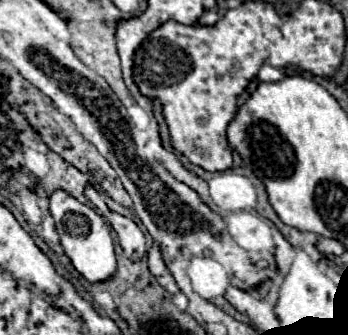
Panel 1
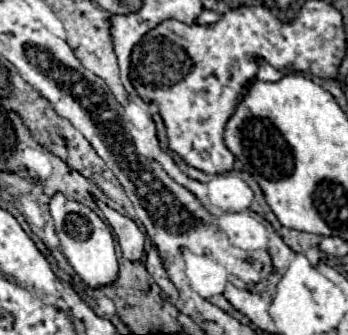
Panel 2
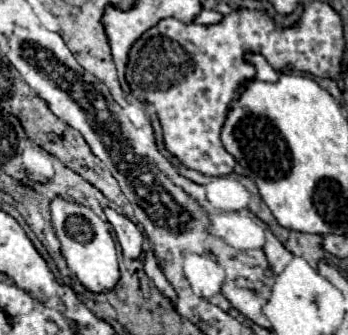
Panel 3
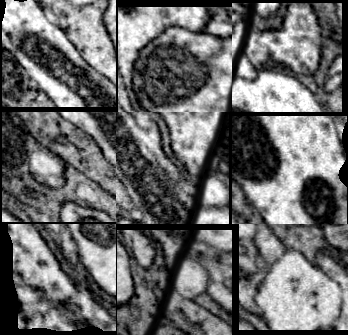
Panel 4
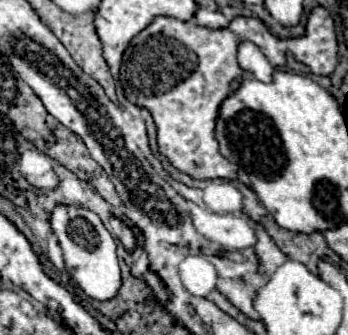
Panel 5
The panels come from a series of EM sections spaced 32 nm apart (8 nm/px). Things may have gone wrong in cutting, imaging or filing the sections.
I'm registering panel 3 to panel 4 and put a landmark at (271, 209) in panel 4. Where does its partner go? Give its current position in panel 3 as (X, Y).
(282, 209)

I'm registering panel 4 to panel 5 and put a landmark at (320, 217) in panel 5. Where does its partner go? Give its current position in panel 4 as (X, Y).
(311, 218)

